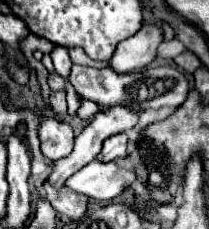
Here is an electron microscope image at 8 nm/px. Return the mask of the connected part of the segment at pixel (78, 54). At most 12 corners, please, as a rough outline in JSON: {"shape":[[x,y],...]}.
{"shape":[[68,48],[74,64],[108,68],[108,62],[92,60],[82,48]]}

